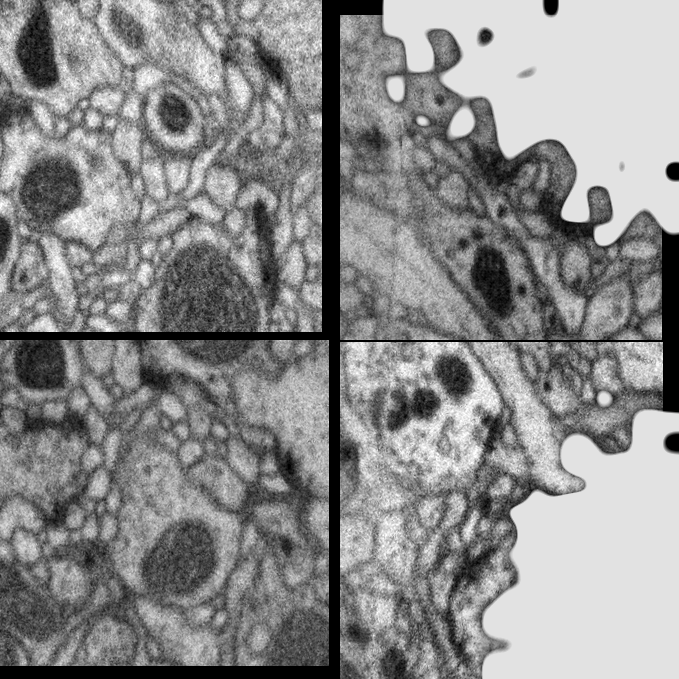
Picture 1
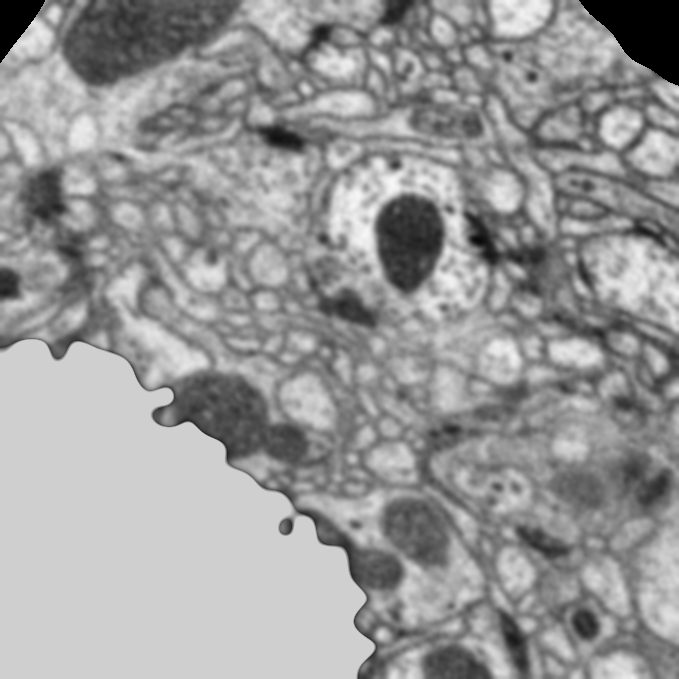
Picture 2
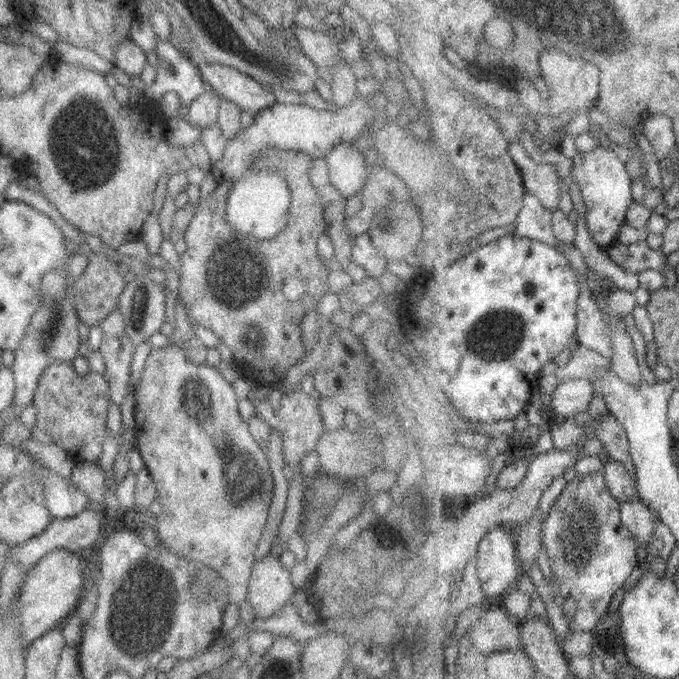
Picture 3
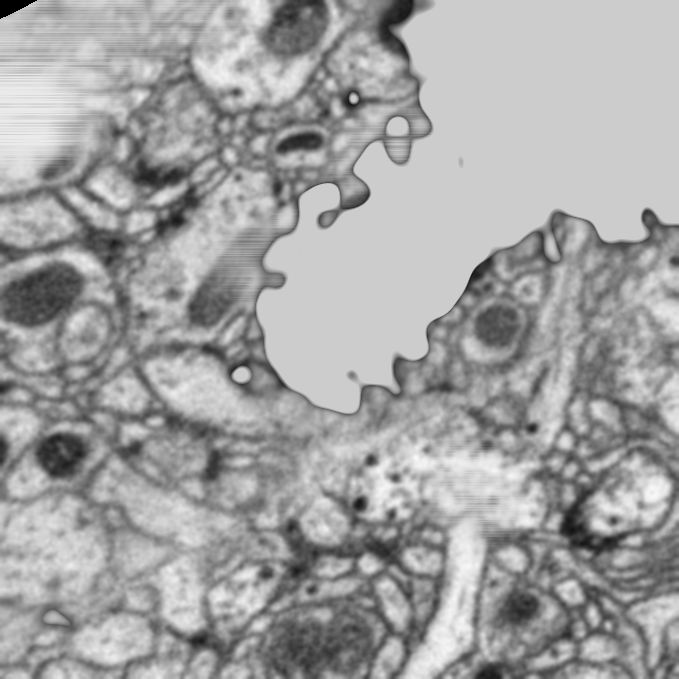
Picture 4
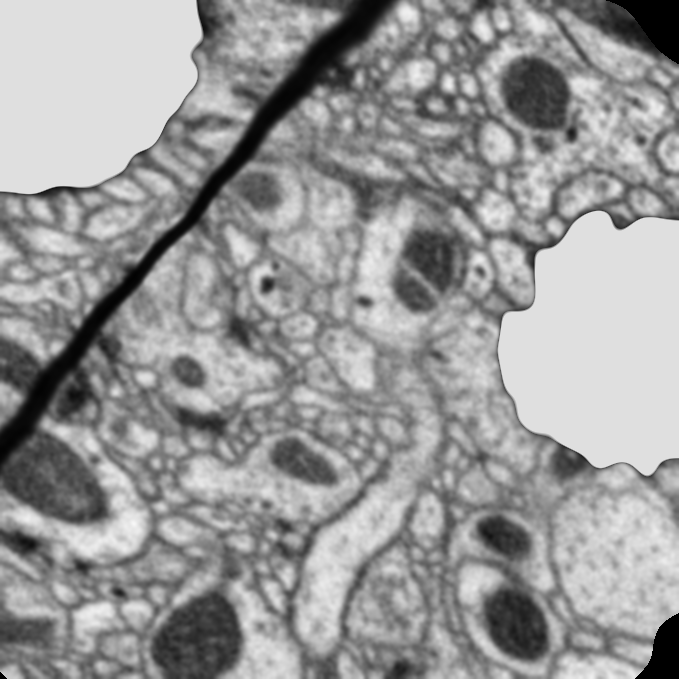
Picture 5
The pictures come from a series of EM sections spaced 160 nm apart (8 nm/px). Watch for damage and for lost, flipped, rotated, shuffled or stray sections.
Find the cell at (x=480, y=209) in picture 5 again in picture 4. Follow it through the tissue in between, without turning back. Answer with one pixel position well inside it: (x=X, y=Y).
(x=422, y=561)

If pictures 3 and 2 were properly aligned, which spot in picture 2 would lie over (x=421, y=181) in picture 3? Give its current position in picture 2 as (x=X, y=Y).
(x=238, y=216)

